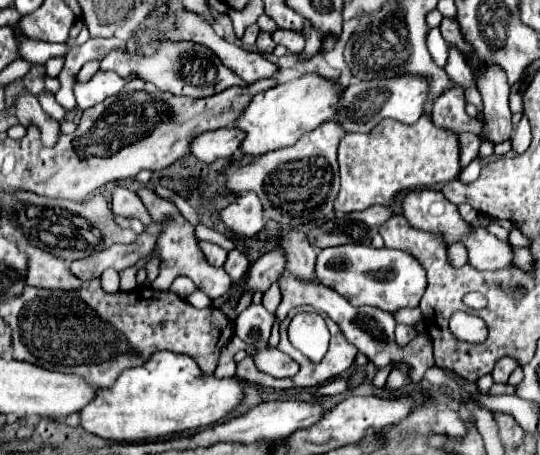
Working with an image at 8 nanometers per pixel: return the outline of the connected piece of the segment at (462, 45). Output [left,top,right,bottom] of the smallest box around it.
[439,19,471,55]

